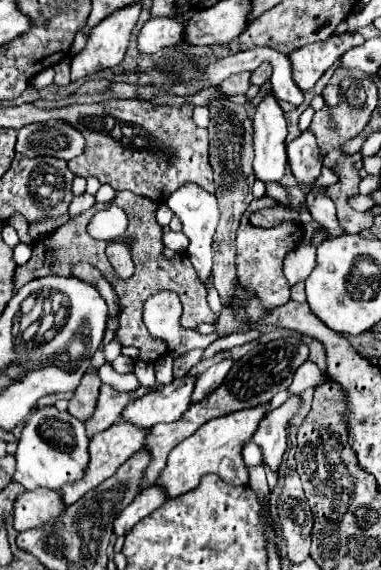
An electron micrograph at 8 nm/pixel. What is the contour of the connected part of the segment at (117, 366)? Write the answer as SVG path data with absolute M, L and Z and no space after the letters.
M118 356L114 362L112 362L112 368L120 374L126 374L126 372L132 372L134 368L134 360L128 358L128 356Z

